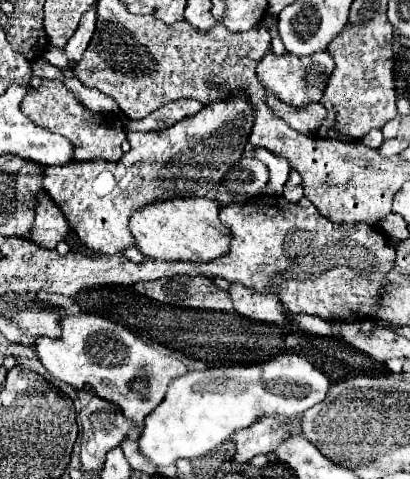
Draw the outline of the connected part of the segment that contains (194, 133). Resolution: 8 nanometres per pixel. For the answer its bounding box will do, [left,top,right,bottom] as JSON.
[44,93,254,255]

